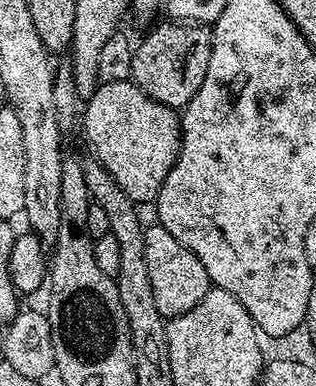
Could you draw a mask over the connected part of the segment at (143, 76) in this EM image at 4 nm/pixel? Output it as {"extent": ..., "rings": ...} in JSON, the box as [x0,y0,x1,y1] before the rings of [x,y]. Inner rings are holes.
{"extent":[130,23,211,110],"rings":[[[167,23],[159,25],[143,42],[134,46],[133,67],[130,80],[145,95],[165,103],[170,109],[182,110],[197,95],[201,83],[205,83],[205,71],[209,71],[211,54],[211,29],[194,23]]]}

